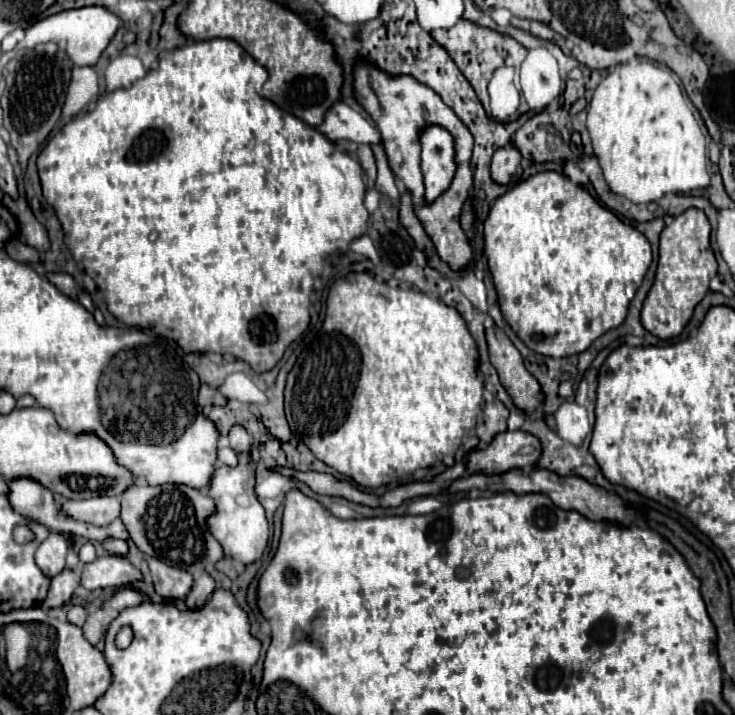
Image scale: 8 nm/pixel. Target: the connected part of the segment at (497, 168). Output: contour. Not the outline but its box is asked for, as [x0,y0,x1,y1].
[491,144,521,184]

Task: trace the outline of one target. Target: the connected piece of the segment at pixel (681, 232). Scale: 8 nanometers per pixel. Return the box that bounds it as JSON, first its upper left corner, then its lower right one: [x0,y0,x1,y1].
[641,208,717,340]

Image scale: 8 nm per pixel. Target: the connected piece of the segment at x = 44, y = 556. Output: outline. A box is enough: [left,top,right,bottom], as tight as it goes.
[35,532,67,576]

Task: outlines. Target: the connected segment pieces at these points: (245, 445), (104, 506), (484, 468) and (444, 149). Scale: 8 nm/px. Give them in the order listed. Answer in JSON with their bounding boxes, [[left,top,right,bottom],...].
[[229,426,251,454],[61,498,119,526],[467,430,541,474],[421,126,455,202]]

